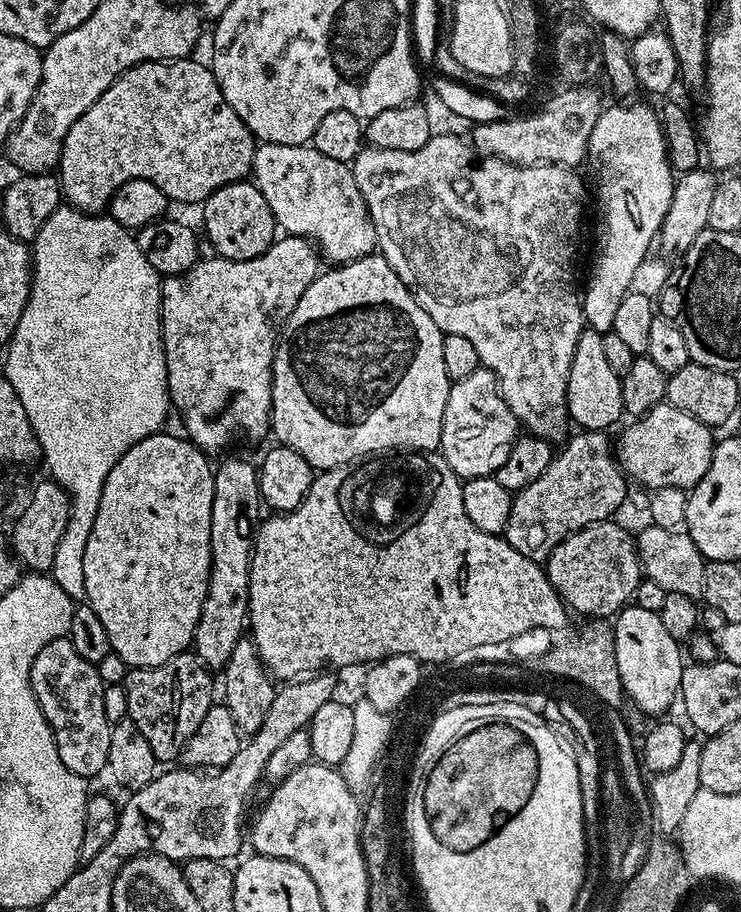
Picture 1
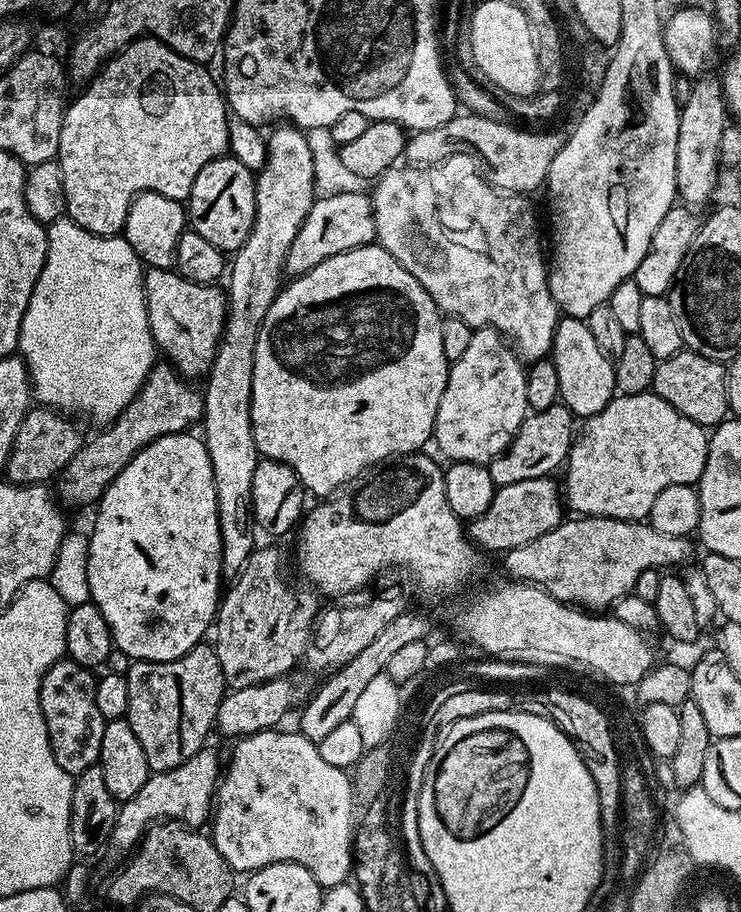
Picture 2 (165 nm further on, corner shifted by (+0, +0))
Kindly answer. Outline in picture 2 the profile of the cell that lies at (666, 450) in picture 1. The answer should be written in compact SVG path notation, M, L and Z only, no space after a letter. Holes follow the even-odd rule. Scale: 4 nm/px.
M649 390L642 394L630 394L629 396L615 395L611 402L602 410L598 410L598 414L587 417L583 421L584 429L575 433L572 441L572 449L568 451L568 459L563 465L564 480L562 479L562 496L566 501L569 509L573 508L573 513L582 516L601 516L602 518L618 518L619 520L631 520L633 522L643 521L650 514L650 506L654 506L654 498L658 498L658 494L662 494L662 490L666 490L666 486L682 486L683 484L695 485L700 479L702 470L706 466L706 458L708 457L709 433L700 424L690 422L690 418L686 418L682 414L678 414L678 410L674 410L674 406L670 406L662 398L658 398L656 393Z

